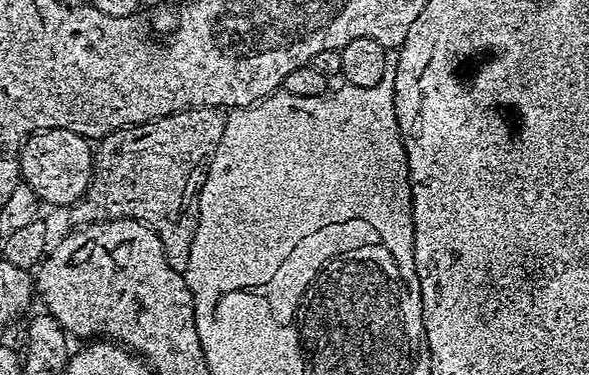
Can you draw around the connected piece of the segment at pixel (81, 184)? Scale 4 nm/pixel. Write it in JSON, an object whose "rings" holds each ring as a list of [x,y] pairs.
{"rings":[[[64,128],[37,130],[20,147],[21,181],[38,193],[50,206],[69,208],[86,195],[94,175],[94,150],[91,139]]]}

